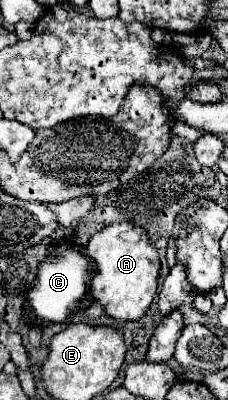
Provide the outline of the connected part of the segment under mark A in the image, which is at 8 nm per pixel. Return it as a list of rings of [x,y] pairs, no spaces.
[[[122,220],[96,232],[88,242],[86,254],[96,262],[96,274],[90,284],[92,296],[104,306],[106,314],[122,322],[138,320],[146,314],[154,300],[160,274],[160,258],[148,234],[140,230],[140,226],[132,226],[132,222]]]

